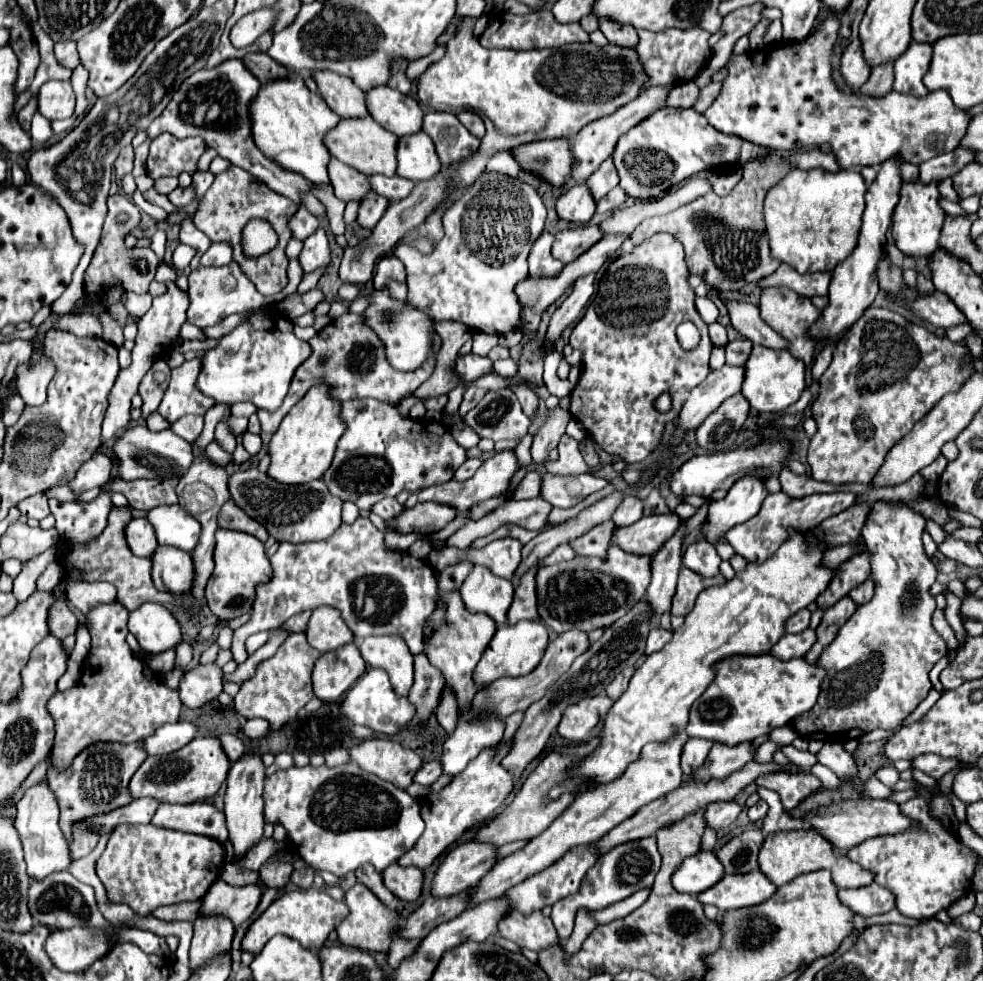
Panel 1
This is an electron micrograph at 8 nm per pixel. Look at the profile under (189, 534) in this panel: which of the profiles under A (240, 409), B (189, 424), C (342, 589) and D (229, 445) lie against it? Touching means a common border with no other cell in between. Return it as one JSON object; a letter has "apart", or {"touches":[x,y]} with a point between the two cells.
{"A":"apart","B":"apart","C":"apart","D":"apart"}

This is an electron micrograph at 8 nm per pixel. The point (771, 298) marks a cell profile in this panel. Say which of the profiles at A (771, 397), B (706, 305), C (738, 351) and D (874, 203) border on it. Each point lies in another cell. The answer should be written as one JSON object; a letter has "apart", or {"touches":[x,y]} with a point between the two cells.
{"A":{"touches":[804,362]},"B":"apart","C":"apart","D":{"touches":[812,327]}}

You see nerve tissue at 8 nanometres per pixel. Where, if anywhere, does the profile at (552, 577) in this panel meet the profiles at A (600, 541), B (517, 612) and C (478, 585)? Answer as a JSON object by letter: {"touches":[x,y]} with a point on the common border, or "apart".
{"A":{"touches":[595,556]},"B":{"touches":[536,592]},"C":"apart"}

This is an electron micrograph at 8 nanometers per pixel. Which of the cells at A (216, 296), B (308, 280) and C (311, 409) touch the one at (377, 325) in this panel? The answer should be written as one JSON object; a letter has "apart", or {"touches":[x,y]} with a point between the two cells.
{"A":"apart","B":"apart","C":"apart"}

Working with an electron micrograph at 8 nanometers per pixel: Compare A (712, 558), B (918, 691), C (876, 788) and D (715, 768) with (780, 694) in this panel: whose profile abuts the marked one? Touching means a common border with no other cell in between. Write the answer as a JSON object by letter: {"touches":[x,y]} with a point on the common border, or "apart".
{"A":"apart","B":{"touches":[819,694]},"C":"apart","D":{"touches":[732,745]}}

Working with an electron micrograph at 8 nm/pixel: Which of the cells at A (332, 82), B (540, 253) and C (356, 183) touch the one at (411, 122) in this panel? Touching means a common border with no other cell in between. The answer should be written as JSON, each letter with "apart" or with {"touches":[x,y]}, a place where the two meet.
{"A":{"touches":[365,104]},"B":"apart","C":"apart"}

